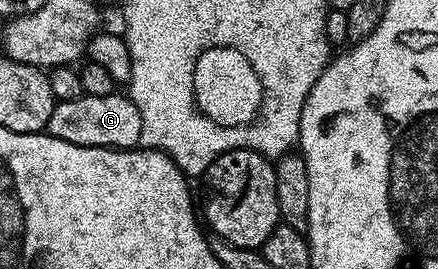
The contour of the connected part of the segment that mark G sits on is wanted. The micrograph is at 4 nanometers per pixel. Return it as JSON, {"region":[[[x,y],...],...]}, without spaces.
{"region":[[[118,91],[110,92],[107,96],[78,96],[72,100],[60,100],[55,105],[53,114],[46,126],[46,133],[53,138],[61,138],[61,142],[73,142],[77,146],[90,148],[113,148],[116,150],[135,150],[140,147],[141,114],[131,101],[130,95],[119,96]]]}

